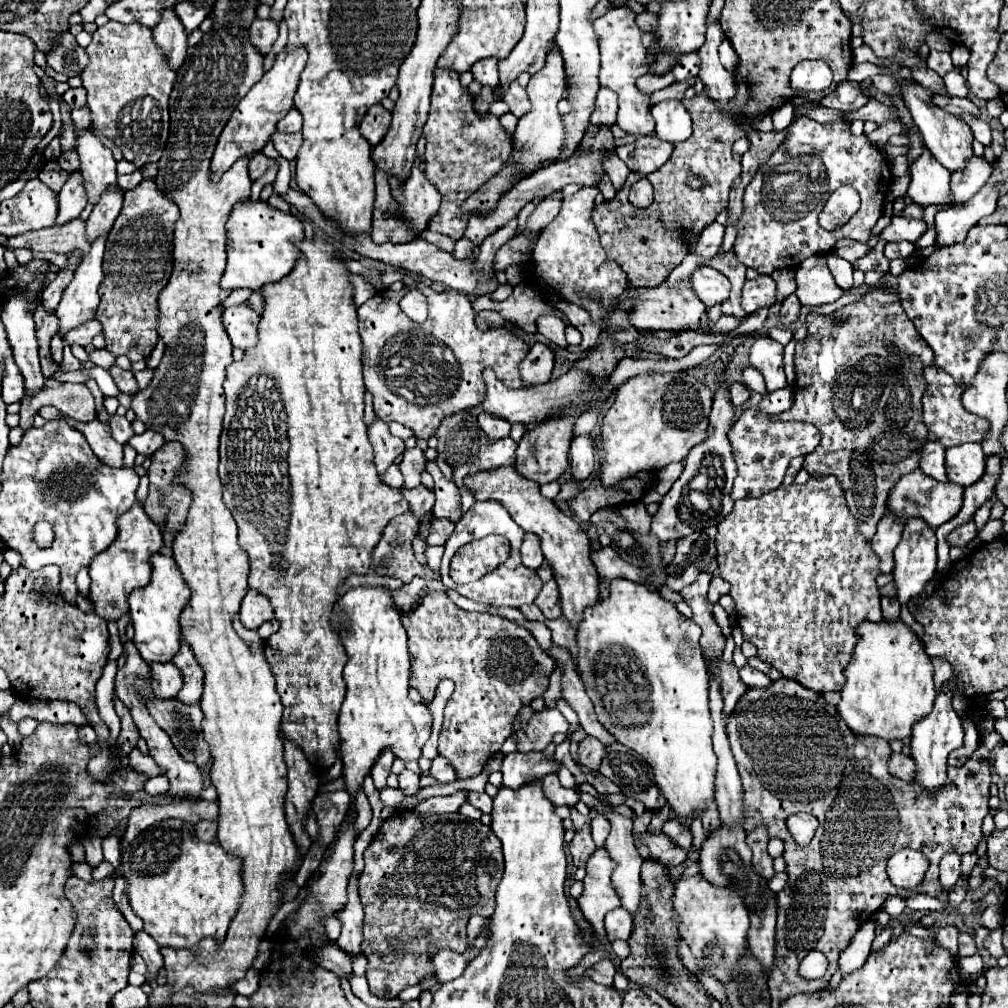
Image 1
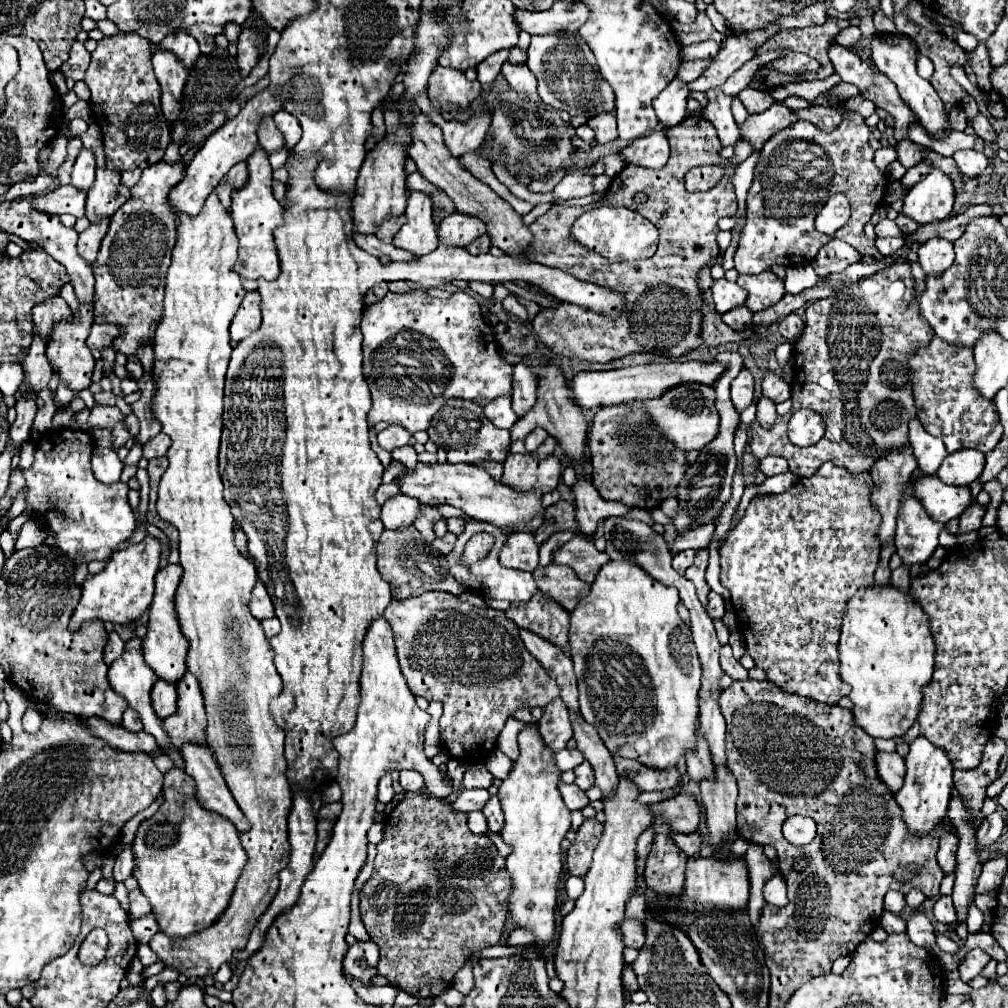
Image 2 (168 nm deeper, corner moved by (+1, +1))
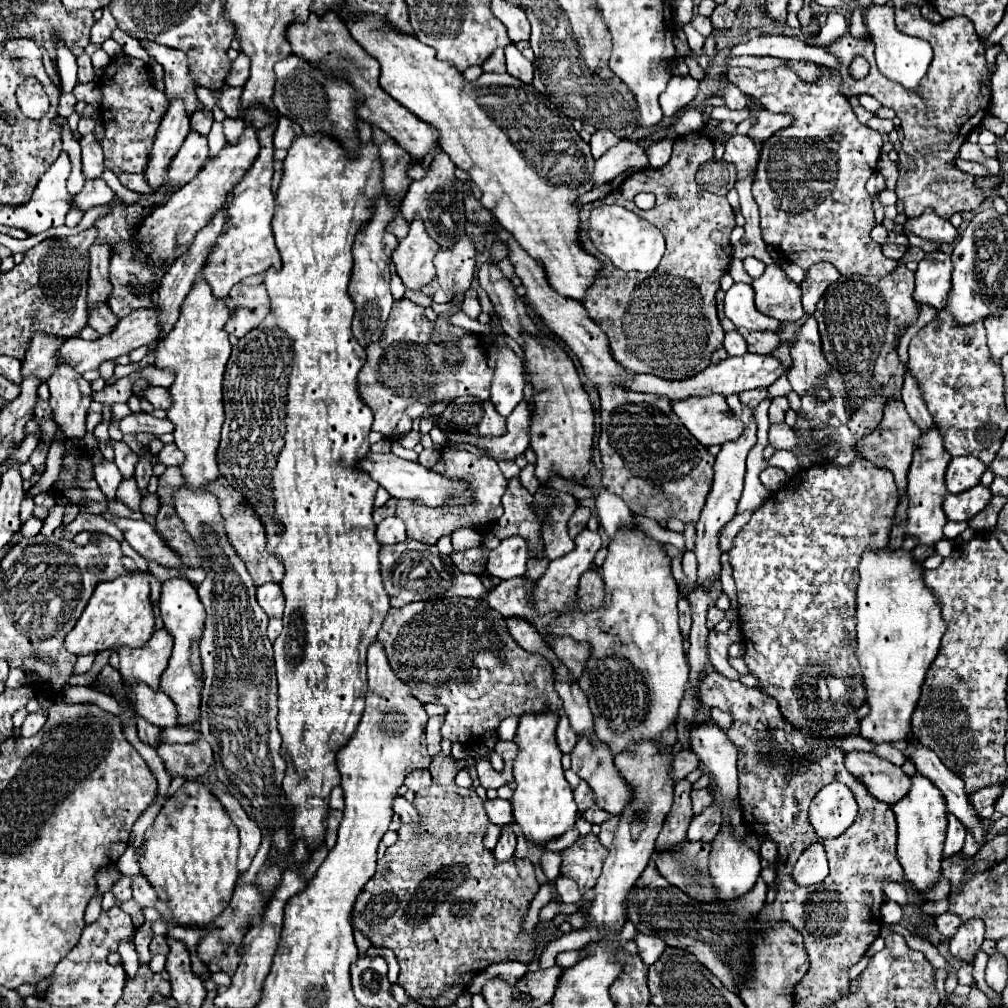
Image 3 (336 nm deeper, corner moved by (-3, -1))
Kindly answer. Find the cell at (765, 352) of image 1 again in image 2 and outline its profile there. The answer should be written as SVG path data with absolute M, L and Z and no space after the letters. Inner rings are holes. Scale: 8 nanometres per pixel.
M773 370L765 372L763 392L765 392L765 396L769 396L775 402L783 402L783 400L787 400L791 396L789 384L781 376L777 376L777 372L773 372Z

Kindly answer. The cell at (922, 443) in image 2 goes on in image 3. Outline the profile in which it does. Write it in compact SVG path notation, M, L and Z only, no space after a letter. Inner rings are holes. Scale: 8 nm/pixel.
M909 370L905 372L905 384L903 384L903 390L901 390L901 398L905 402L905 408L907 408L909 416L913 418L913 422L917 422L921 432L929 430L933 426L933 418L931 418L931 414L925 406L919 384L917 384L917 380L913 378L913 374Z

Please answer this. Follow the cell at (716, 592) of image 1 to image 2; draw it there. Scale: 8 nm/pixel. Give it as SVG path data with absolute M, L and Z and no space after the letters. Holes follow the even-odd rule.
M709 592L709 604L705 606L705 610L709 612L711 618L723 618L725 614L725 604L723 604L723 598L717 594L717 592Z

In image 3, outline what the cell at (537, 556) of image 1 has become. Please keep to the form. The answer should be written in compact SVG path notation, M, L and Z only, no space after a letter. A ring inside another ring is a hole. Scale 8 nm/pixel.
M507 538L503 540L495 550L489 552L489 560L487 560L487 570L501 578L515 578L515 576L523 576L527 570L527 544L523 542L523 538Z

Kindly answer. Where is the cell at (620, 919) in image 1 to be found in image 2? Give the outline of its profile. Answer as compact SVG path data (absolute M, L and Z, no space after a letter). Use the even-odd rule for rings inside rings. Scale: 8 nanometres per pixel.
M623 918L623 922L617 928L625 940L625 946L629 948L641 948L641 944L645 942L645 932L643 932L643 924L639 920L633 918Z

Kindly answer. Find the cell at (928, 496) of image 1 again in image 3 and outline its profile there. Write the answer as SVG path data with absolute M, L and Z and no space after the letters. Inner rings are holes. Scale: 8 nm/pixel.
M977 484L973 490L967 490L967 492L961 492L961 494L949 494L943 502L943 508L945 508L945 514L949 520L969 520L973 518L975 514L979 514L991 500L991 490L983 484Z

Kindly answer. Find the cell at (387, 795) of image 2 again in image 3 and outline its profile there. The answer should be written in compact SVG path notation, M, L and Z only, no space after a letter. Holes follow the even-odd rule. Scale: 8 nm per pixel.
M397 796L393 804L395 804L393 810L395 810L395 814L401 816L401 822L407 822L407 824L415 824L415 826L419 826L419 812L415 810L413 804L409 804L403 796Z

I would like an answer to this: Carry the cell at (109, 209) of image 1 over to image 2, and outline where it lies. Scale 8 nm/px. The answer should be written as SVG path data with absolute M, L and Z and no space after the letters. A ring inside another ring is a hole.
M103 216L97 224L91 224L85 232L79 234L79 252L89 264L93 264L93 260L97 258L97 252L107 228L109 228L109 218Z

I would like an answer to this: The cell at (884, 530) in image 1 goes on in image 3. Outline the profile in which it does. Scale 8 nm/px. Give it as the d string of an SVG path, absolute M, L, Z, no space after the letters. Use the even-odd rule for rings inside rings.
M889 400L885 404L881 424L877 426L877 430L873 430L865 438L861 438L861 442L857 442L857 450L861 450L861 456L865 460L873 462L875 466L889 468L895 476L899 494L903 494L907 488L907 472L911 466L911 458L913 458L913 442L915 442L915 438L919 438L919 434L921 434L921 430L915 426L911 416L907 414L903 402L901 400Z

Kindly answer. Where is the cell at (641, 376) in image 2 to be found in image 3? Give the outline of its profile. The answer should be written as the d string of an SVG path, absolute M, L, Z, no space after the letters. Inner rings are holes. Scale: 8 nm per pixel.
M745 354L739 358L727 358L715 366L711 364L701 374L697 374L697 378L671 382L671 380L663 380L663 378L651 376L651 374L639 374L639 376L633 376L633 380L625 382L625 386L631 386L633 390L641 390L641 392L651 392L657 396L669 396L671 400L685 400L689 396L707 396L707 394L715 394L715 392L729 396L733 392L745 392L745 390L753 390L753 388L769 388L777 378L783 376L785 370L787 368L775 356Z

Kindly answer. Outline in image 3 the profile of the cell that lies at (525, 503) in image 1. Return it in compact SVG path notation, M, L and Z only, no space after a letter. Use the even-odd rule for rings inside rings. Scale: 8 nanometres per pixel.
M367 452L365 458L359 460L357 464L363 472L367 472L377 484L381 484L393 498L405 498L405 500L421 500L427 506L441 506L445 502L447 492L451 492L451 498L447 500L447 504L463 504L463 502L471 502L471 492L469 486L465 482L451 482L447 478L443 478L437 472L431 472L427 468L423 468L417 462L409 462L403 458L397 458L395 454L375 454L375 452Z

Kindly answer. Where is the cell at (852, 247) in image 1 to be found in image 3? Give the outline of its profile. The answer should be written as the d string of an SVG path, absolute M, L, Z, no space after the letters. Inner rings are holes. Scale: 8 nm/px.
M819 262L817 266L811 266L805 272L805 278L801 282L801 290L803 290L803 308L805 308L805 312L809 316L815 312L815 306L817 306L819 298L823 296L823 292L839 276L841 276L839 270L833 264L829 264L829 262Z

